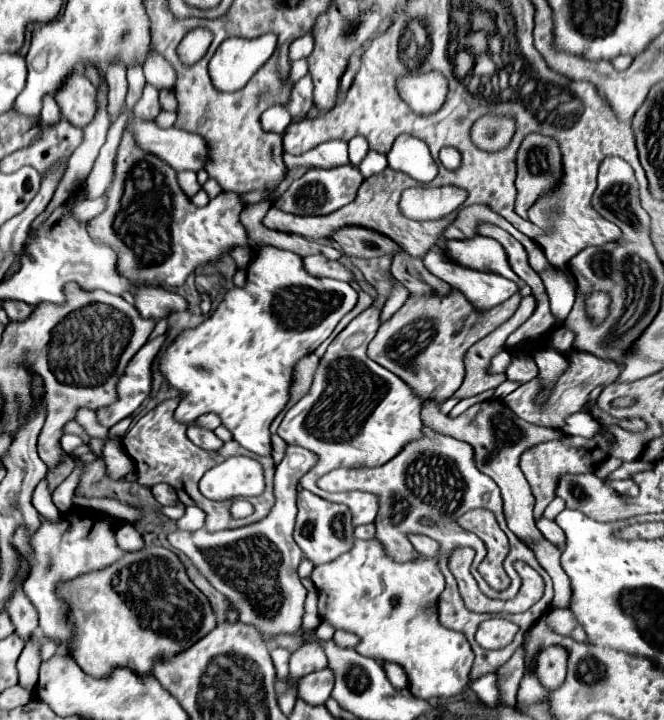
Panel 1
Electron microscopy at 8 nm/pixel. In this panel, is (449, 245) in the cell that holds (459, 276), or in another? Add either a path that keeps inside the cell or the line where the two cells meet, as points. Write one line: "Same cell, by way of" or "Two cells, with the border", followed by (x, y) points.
Two cells, with the border (441, 246), (445, 255), (456, 264), (462, 265), (464, 268), (477, 270), (478, 272), (499, 274), (519, 286)

